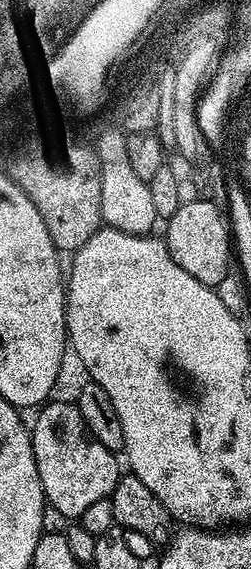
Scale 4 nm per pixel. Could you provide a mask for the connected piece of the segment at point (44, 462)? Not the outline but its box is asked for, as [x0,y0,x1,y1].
[30,401,120,521]

